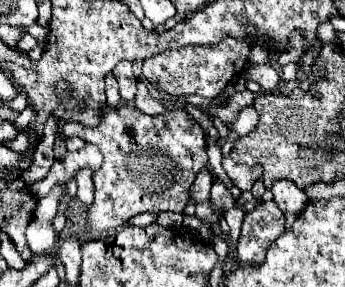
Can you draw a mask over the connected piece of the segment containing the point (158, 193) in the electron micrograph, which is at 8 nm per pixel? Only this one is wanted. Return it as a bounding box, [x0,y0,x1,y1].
[59,104,207,234]

